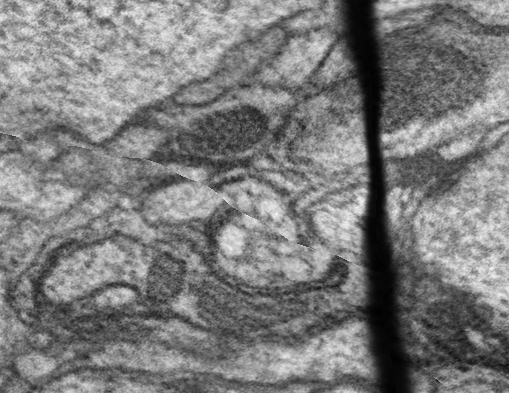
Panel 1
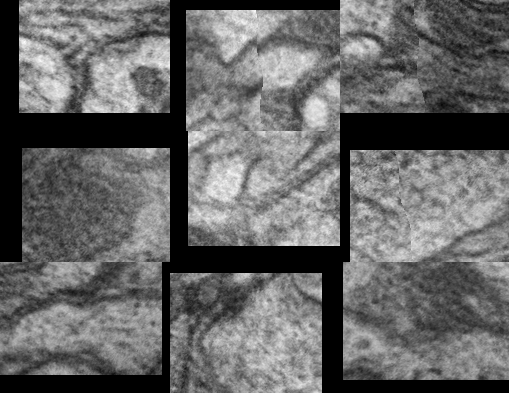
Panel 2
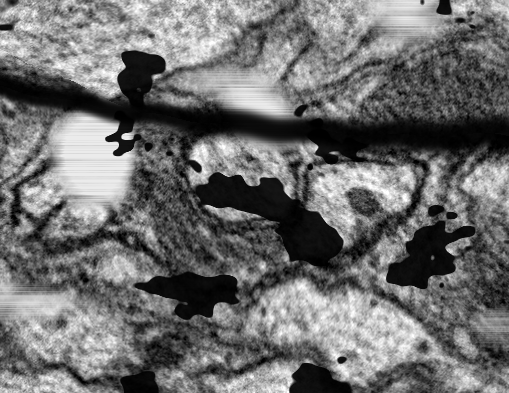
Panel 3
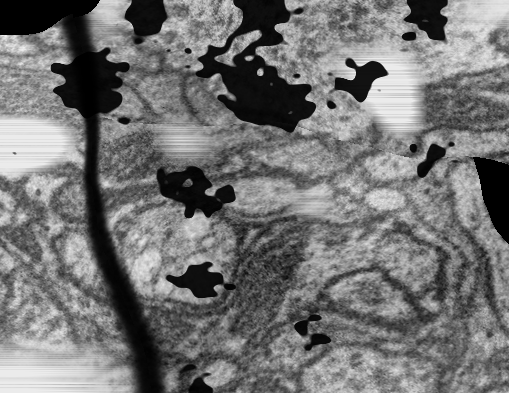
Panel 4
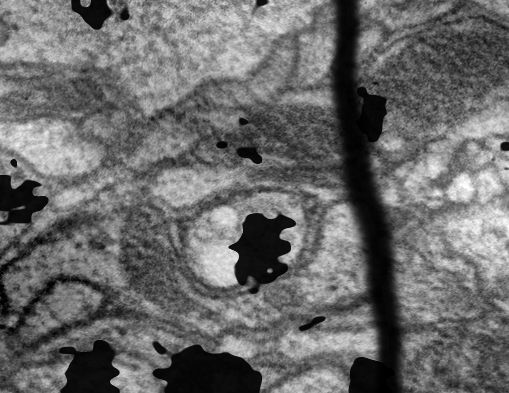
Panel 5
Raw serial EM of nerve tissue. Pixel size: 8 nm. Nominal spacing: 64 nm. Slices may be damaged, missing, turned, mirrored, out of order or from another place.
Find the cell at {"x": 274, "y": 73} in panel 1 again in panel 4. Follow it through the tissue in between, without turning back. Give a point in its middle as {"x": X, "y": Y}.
{"x": 161, "y": 92}

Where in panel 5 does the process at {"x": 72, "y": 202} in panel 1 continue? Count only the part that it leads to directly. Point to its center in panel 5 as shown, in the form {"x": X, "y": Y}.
{"x": 53, "y": 145}

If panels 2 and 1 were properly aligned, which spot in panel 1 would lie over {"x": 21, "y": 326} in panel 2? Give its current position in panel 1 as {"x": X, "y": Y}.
{"x": 313, "y": 346}

